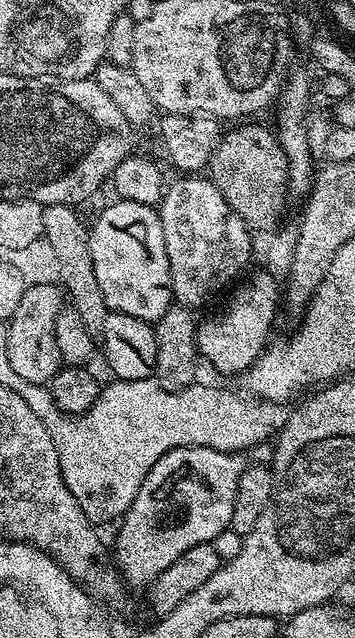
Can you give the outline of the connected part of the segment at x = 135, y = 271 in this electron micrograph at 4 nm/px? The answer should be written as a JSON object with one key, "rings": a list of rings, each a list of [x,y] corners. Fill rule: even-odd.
{"rings":[[[114,200],[89,227],[92,265],[107,308],[156,323],[174,302],[162,222],[155,207]]]}

